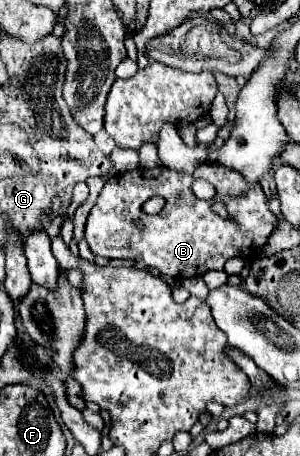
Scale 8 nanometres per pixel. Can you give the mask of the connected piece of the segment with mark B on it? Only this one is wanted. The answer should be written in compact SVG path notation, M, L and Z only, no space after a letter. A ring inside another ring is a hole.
M200 163L194 173L184 173L168 167L134 169L124 175L112 177L98 195L86 223L86 241L90 249L108 259L142 261L146 267L174 279L202 277L208 271L222 271L224 263L232 257L244 257L248 251L256 253L264 247L270 235L278 229L278 217L266 209L266 195L262 187L246 187L236 171L216 167L216 163ZM204 179L214 185L216 195L198 199L192 193L192 183ZM238 187L238 189L234 189ZM234 193L242 193L234 197ZM152 197L166 197L166 205L158 215L142 213L142 203ZM214 203L224 203L226 211L236 217L238 227L212 211ZM142 223L140 225L136 225Z

